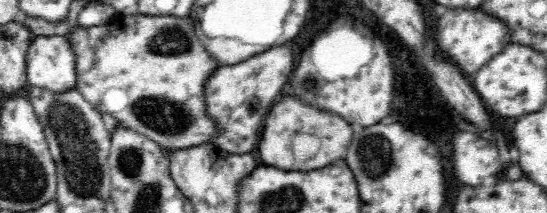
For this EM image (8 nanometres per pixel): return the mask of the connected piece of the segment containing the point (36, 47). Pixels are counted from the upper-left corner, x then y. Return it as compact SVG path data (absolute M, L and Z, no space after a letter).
M36 36L25 58L32 88L54 94L77 89L77 57L73 42L63 36Z

